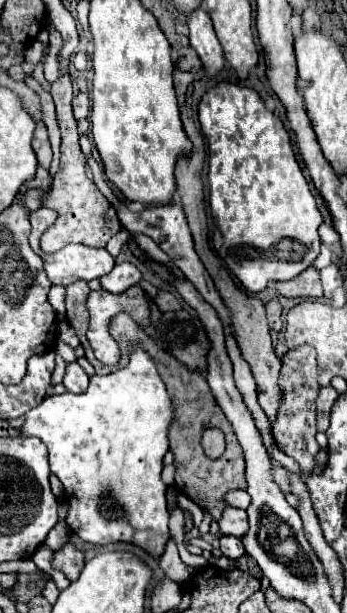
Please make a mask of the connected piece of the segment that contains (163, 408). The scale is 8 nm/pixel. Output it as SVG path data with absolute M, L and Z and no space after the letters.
M138 345L130 355L128 367L110 375L90 377L90 387L84 395L70 391L48 395L38 407L24 415L20 437L38 437L50 451L50 469L60 479L70 505L66 523L82 539L94 545L126 541L140 545L150 555L160 555L170 531L166 509L166 485L160 479L164 455L168 451L168 429L172 423L172 399L158 375L156 363Z

